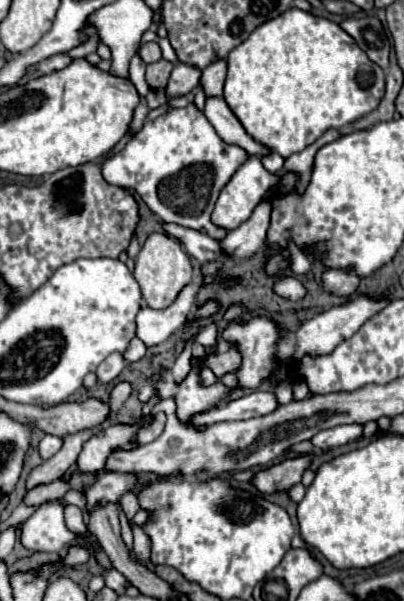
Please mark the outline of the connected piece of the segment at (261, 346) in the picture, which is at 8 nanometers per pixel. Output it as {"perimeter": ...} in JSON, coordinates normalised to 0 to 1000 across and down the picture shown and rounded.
{"perimeter":[[[634,527],[604,541],[574,537],[554,547],[554,564],[584,574],[599,587],[599,611],[589,624],[589,644],[639,644],[649,631],[663,631],[683,597],[683,567],[693,564],[688,544],[649,527]]]}

